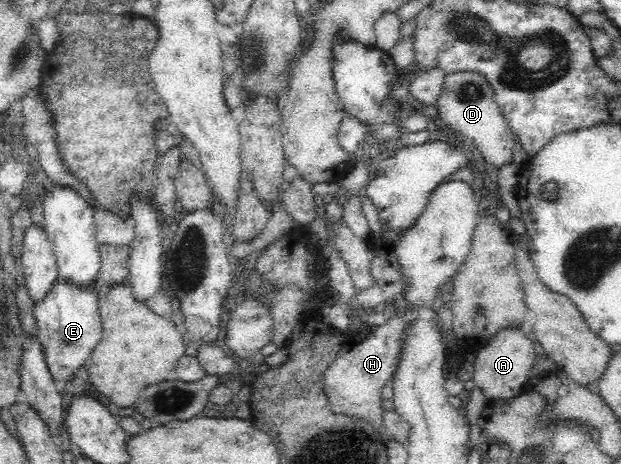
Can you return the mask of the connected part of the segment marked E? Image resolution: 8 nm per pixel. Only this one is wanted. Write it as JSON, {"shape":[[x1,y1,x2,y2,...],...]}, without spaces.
{"shape":[[58,279,56,283,52,285,50,291,48,291,46,297,35,302,33,314,36,320,37,337,43,347,46,365,55,381,62,381,62,379,64,379,64,381,70,381,70,379,78,373,80,367,87,366,92,351,101,341,103,331,99,314,98,291,95,288,97,284,98,282,95,282,94,285,90,285,90,287,78,287,77,285,72,285,65,279]]}

